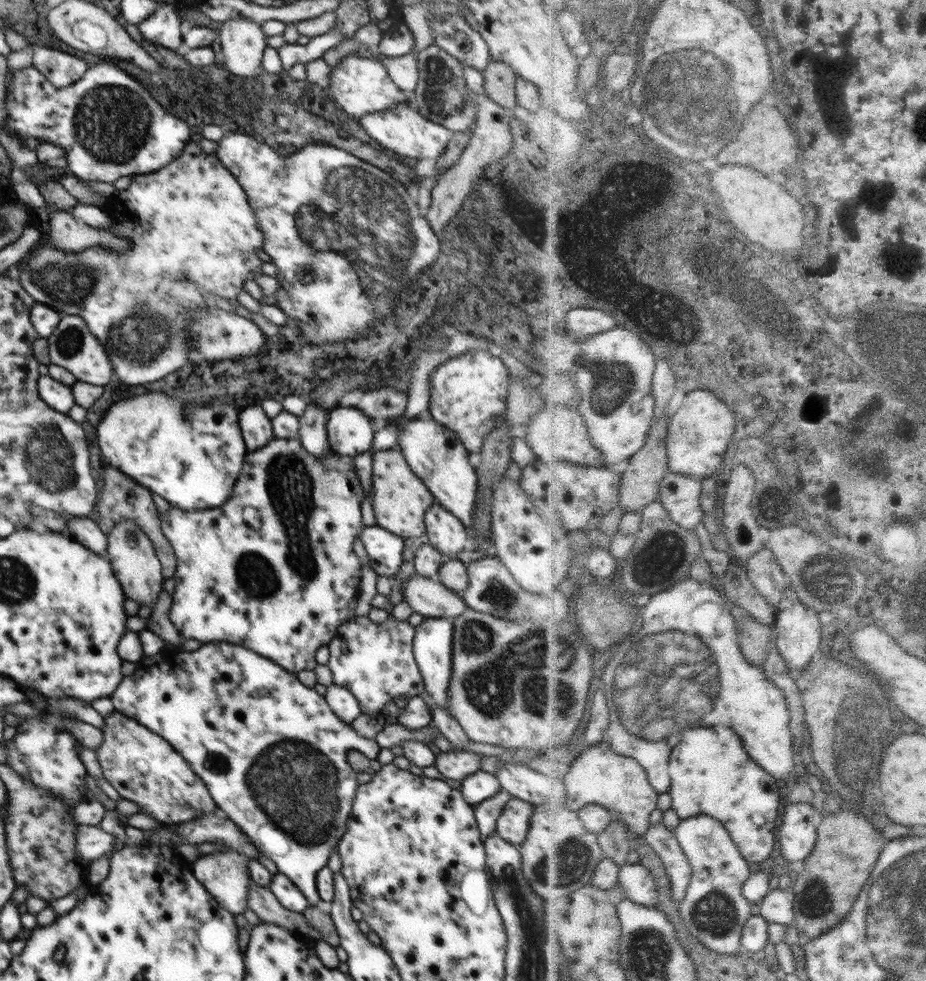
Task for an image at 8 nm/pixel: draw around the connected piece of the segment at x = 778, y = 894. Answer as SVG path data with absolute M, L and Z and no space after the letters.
M774 889L760 904L761 914L769 922L779 922L785 925L796 925L795 889Z

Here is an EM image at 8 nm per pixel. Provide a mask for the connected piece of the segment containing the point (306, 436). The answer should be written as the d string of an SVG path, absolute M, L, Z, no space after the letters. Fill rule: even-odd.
M307 400L304 416L299 417L299 439L308 454L323 459L330 454L327 424L329 411Z

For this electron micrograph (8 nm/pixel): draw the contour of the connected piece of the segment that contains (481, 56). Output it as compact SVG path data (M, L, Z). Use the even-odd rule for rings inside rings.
M462 17L433 18L432 30L434 44L457 58L462 65L467 64L482 73L492 60L486 41Z

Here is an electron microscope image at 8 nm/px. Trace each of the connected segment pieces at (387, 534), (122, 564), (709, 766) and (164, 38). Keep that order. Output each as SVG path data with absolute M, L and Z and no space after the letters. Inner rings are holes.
M376 524L364 526L361 531L360 540L368 554L372 570L392 579L402 566L403 538Z
M120 519L110 524L108 539L108 560L112 570L121 584L126 599L138 602L140 606L150 605L152 608L158 600L162 588L162 567L153 542L147 534L130 519Z
M720 724L714 728L696 728L684 734L684 740L681 740L672 753L673 788L670 794L673 798L673 808L682 820L697 817L699 814L709 814L721 820L741 847L746 860L751 863L766 862L776 846L776 824L782 808L782 790L778 780L754 760L749 750L746 750L742 735L728 724Z
M159 3L156 12L137 26L142 36L146 36L150 42L176 51L183 42L183 35L180 33L181 21L175 4Z

